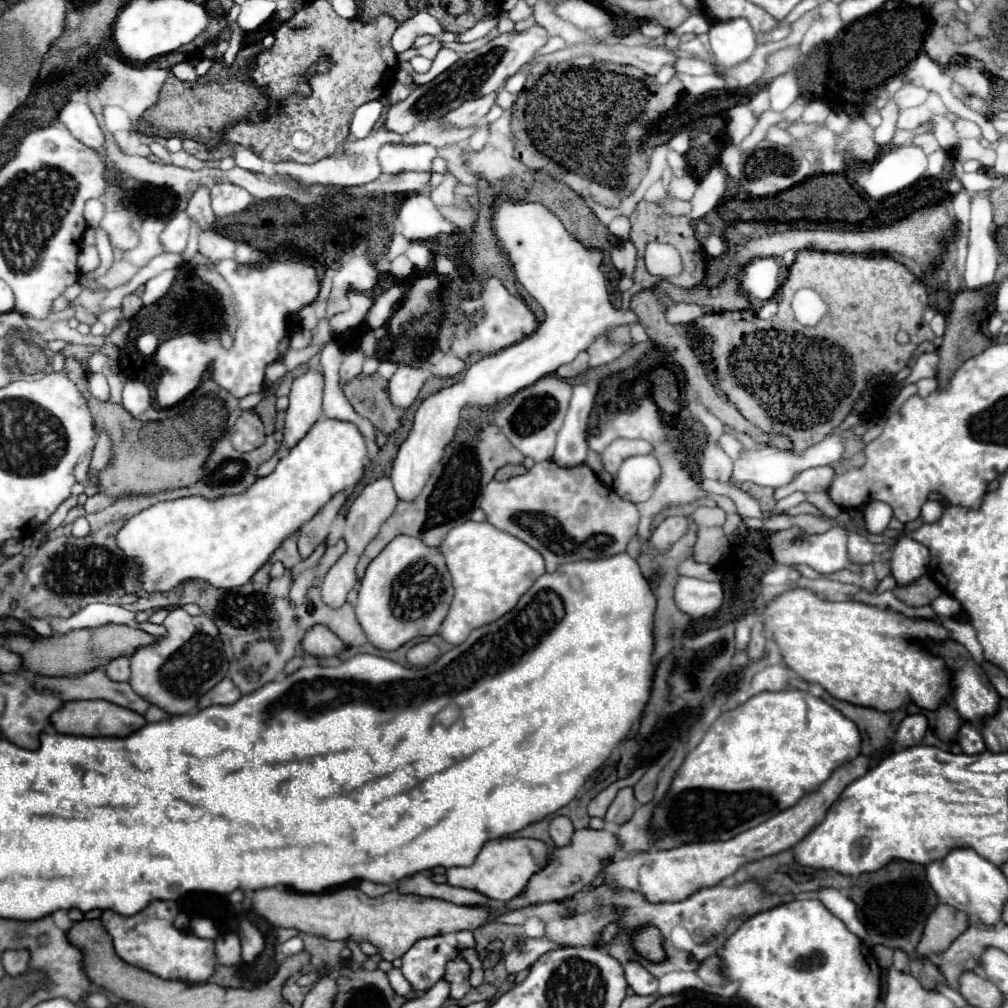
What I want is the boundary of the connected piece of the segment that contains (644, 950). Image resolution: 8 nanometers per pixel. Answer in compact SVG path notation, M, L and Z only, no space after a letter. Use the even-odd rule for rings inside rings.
M645 927L637 933L633 933L633 941L635 941L635 949L649 961L661 961L665 959L665 953L663 953L663 939L661 939L661 933L657 931L657 927Z

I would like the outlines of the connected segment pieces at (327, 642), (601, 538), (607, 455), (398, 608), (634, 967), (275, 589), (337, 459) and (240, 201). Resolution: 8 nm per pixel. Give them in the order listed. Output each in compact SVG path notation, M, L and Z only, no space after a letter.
M313 627L309 635L303 639L303 651L317 657L317 659L327 659L327 657L337 657L345 649L345 643L333 635L327 627Z
M553 461L535 463L527 473L511 477L509 481L491 481L481 495L481 509L491 525L537 549L545 559L547 571L555 571L559 565L571 561L603 559L623 553L629 539L637 533L639 523L637 505L623 501L611 487L603 485L587 465L563 469Z
M617 439L613 441L603 453L603 463L605 463L605 469L609 471L611 477L615 477L619 465L627 459L627 457L633 457L633 455L647 455L653 451L653 445L651 443L645 443L645 441L631 441L631 439Z
M399 535L369 563L361 579L355 615L377 649L395 651L415 637L435 635L449 611L451 599L451 575L439 549L427 547L421 539Z
M627 961L623 967L625 967L625 979L637 995L657 993L657 979L643 965L639 965L637 961Z
M287 569L285 575L281 575L277 579L273 577L269 581L269 593L273 597L287 597L289 595L289 589L291 589L291 581L293 581L293 575L291 575L291 569Z
M321 417L309 433L277 463L275 471L267 477L257 479L247 493L229 495L215 501L203 497L183 497L175 501L157 503L135 517L127 519L125 527L117 535L119 547L127 557L141 565L139 581L145 591L171 591L183 581L205 579L219 589L233 589L245 585L255 571L269 561L271 553L291 537L303 523L307 523L335 493L349 485L357 485L363 477L367 459L367 447L361 431L355 423Z
M231 183L213 185L211 199L213 199L215 217L229 217L229 215L241 213L255 201L247 189Z

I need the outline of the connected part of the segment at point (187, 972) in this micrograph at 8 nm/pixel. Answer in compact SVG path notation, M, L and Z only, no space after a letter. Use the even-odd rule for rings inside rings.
M151 901L143 911L139 911L137 915L131 915L131 917L121 917L115 911L103 911L101 921L103 921L103 927L107 929L107 933L113 939L115 953L125 963L135 965L139 969L145 969L145 971L149 971L149 973L153 973L161 979L179 979L179 981L185 981L185 983L205 983L213 975L215 965L217 965L213 939L201 939L193 933L185 933L185 931L175 929L174 920L178 910L175 901Z

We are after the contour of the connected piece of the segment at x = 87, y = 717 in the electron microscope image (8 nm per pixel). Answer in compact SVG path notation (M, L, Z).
M69 701L63 709L55 711L51 717L53 727L59 733L67 735L85 735L85 737L129 737L131 733L139 731L147 721L143 715L119 707L109 701Z

